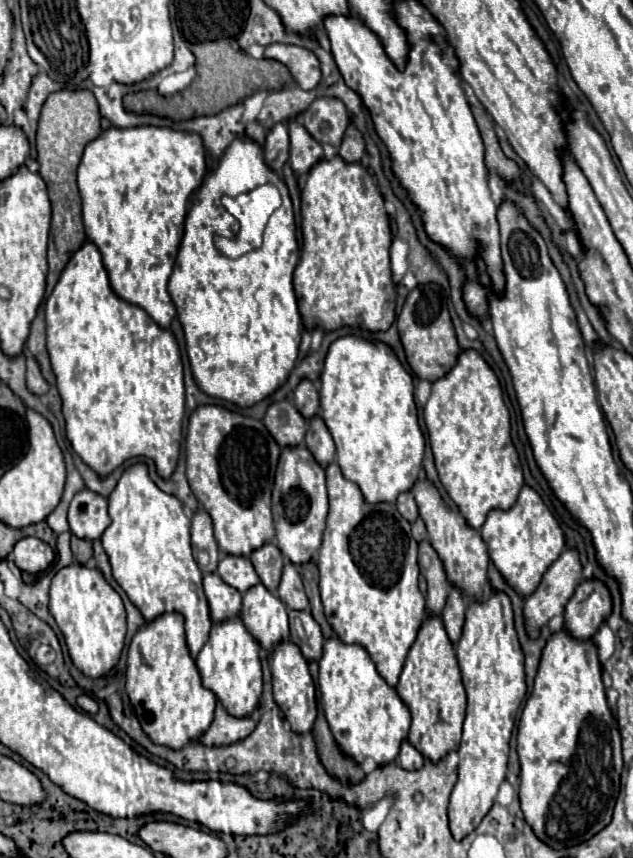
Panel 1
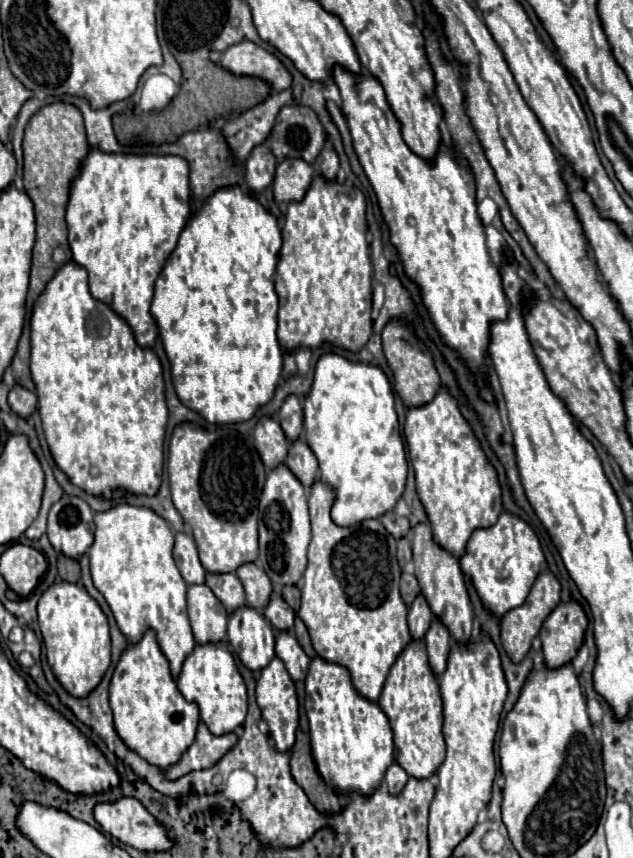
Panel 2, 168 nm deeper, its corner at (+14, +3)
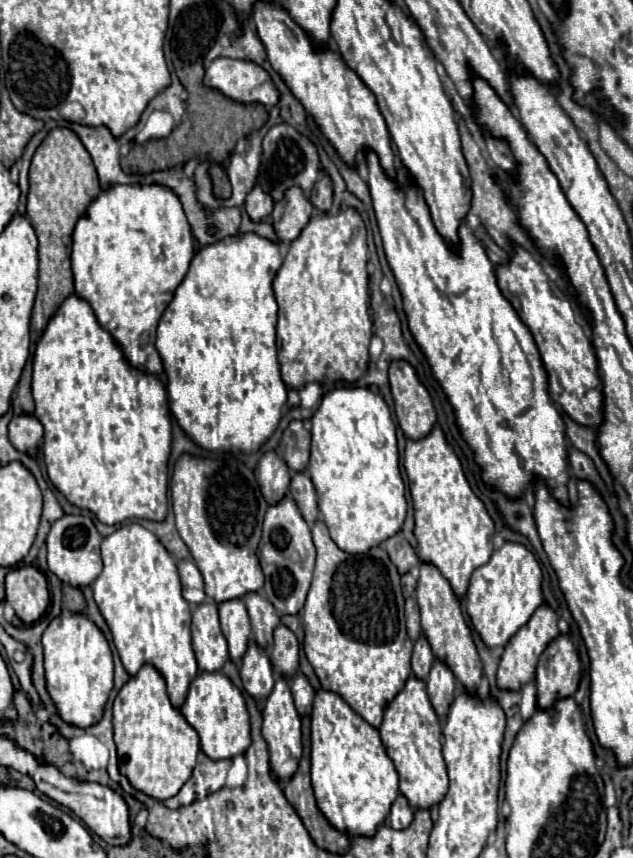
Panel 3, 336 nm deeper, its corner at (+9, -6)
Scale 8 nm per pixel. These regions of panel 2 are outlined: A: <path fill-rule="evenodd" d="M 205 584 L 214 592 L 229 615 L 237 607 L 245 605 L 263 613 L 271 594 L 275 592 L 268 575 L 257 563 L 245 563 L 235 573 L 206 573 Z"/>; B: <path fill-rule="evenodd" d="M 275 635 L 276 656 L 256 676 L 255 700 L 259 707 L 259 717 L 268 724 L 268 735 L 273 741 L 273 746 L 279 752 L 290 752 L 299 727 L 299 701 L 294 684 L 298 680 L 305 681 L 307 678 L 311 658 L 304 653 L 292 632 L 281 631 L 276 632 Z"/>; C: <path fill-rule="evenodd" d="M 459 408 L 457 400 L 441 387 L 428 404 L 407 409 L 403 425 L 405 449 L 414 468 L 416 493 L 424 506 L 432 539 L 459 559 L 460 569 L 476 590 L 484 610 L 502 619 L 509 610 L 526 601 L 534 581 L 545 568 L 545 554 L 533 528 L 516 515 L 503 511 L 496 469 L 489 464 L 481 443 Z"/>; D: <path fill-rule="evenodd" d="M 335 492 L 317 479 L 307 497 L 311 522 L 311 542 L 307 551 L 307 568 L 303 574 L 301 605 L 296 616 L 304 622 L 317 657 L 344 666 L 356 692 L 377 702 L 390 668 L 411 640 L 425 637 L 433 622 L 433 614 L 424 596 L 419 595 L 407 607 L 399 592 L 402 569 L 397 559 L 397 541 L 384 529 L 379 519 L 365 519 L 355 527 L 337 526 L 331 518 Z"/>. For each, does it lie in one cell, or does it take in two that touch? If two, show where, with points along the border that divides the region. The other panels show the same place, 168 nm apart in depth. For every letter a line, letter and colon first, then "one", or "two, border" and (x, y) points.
A: two, border (235, 573), (243, 588), (246, 604)
B: two, border (275, 657), (277, 656), (281, 660), (287, 674), (294, 682)
C: two, border (502, 510), (491, 525), (477, 529), (470, 536), (459, 559)
D: two, border (409, 607), (407, 609), (406, 623), (409, 636), (412, 639)

